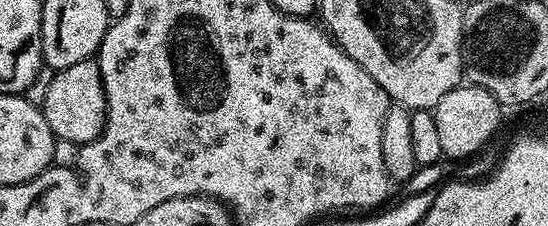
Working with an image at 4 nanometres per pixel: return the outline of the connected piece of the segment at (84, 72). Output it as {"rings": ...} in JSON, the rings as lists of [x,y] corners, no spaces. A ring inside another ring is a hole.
{"rings":[[[94,59],[80,61],[68,69],[57,72],[46,87],[46,96],[40,99],[42,116],[48,121],[55,140],[73,145],[91,143],[102,133],[106,124],[106,94],[100,69]]]}

